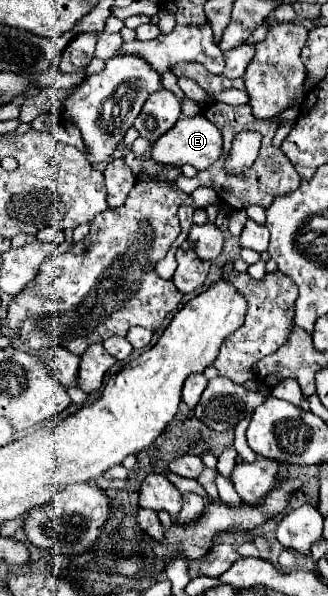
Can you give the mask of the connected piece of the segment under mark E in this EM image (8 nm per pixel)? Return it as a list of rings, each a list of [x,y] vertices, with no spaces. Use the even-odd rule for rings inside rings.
[[[204,114],[196,116],[182,116],[176,126],[172,126],[162,138],[156,140],[152,146],[152,158],[160,164],[172,164],[172,166],[184,166],[190,164],[196,170],[210,168],[218,158],[222,156],[222,134],[220,130],[206,120]]]

